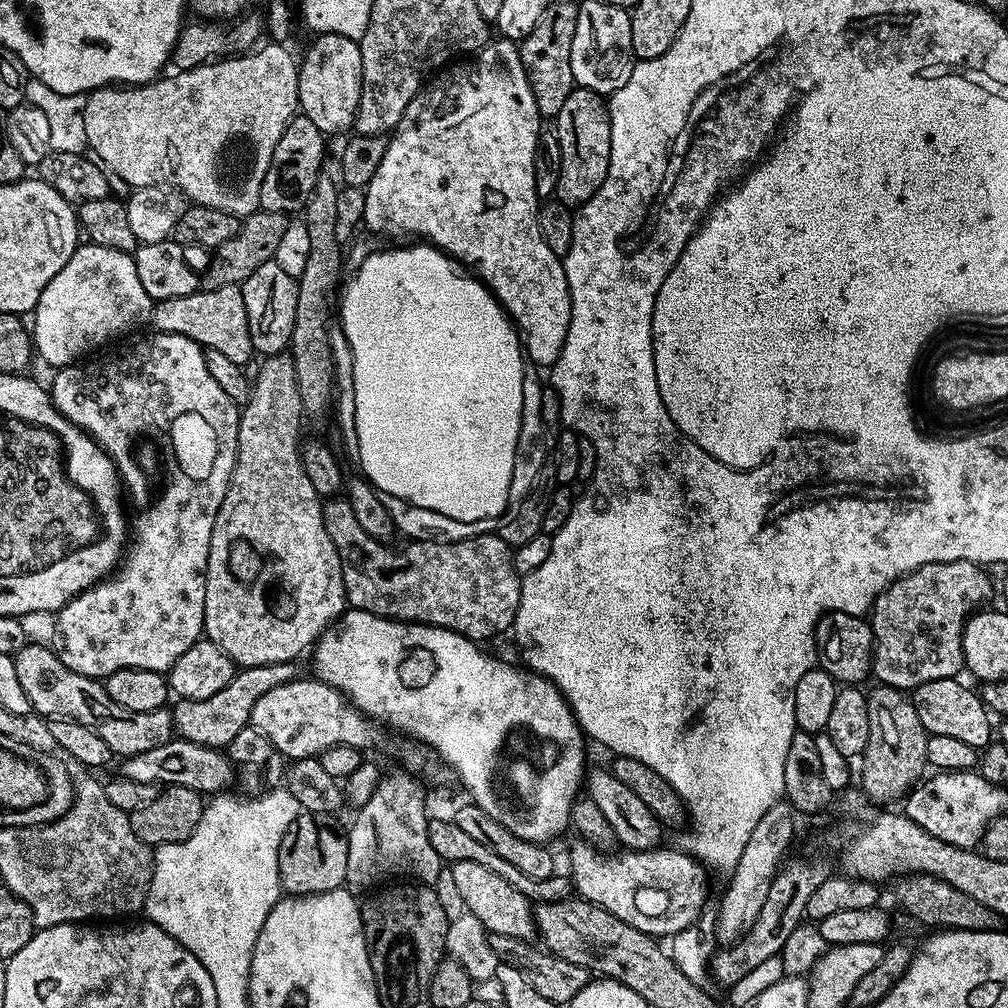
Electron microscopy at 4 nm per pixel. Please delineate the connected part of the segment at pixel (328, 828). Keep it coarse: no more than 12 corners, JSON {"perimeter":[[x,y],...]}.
{"perimeter":[[301,811],[278,846],[280,887],[345,887],[348,834]]}

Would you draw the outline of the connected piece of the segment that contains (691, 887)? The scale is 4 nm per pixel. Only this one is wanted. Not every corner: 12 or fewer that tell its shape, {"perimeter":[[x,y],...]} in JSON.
{"perimeter":[[572,848],[575,895],[653,938],[697,923],[705,865]]}

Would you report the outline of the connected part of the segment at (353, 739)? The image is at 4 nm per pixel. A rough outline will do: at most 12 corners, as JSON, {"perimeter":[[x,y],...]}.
{"perimeter":[[315,678],[266,690],[250,724],[292,762],[385,729]]}

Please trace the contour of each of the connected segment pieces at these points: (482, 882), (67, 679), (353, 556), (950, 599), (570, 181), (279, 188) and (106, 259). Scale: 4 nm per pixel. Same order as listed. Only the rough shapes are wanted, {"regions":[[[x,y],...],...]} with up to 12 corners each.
{"regions":[[[478,862],[450,870],[490,934],[537,935],[533,901]],[[47,643],[14,659],[35,715],[90,726],[117,757],[173,739],[167,707],[131,712]],[[347,498],[322,522],[352,608],[477,642],[516,621],[499,534],[376,540]],[[969,560],[900,576],[872,604],[872,676],[911,690],[965,671],[992,596]],[[573,87],[554,118],[555,199],[579,206],[610,166],[608,101]],[[293,116],[262,178],[260,208],[303,213],[325,133]],[[81,243],[30,320],[53,369],[152,319],[129,253]]]}

